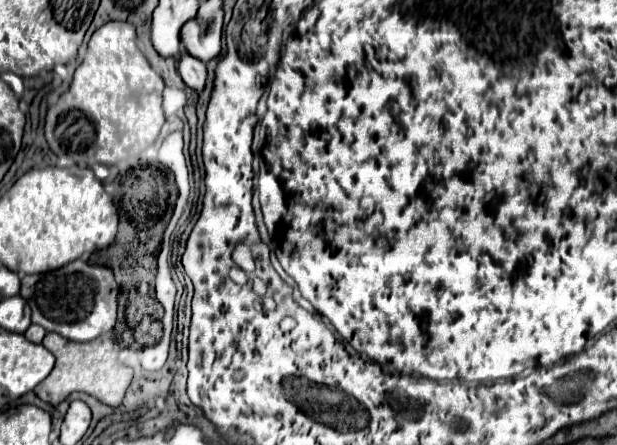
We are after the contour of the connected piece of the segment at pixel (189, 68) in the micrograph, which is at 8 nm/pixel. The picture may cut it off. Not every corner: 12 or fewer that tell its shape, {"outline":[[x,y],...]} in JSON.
{"outline":[[181,52],[177,72],[189,88],[203,90],[203,62]]}

